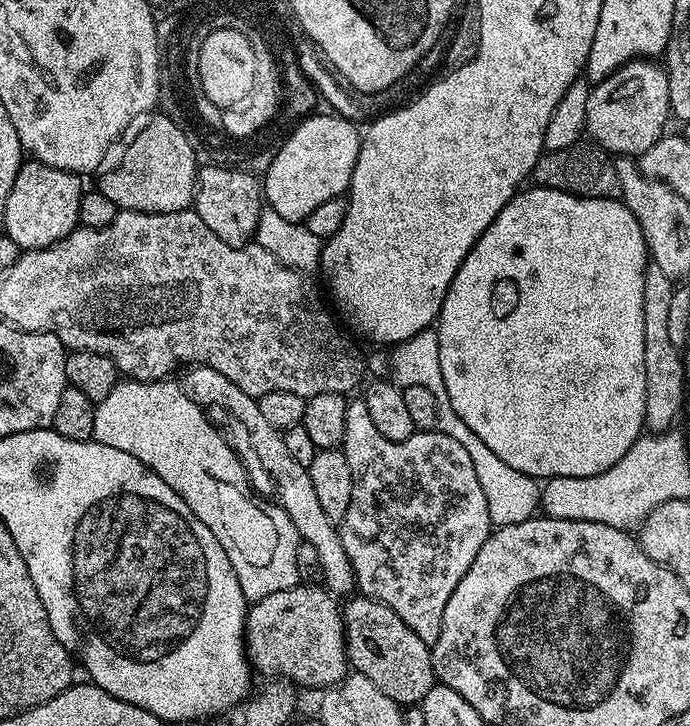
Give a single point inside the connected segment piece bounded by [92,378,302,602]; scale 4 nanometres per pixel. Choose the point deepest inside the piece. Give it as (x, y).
(155, 421)

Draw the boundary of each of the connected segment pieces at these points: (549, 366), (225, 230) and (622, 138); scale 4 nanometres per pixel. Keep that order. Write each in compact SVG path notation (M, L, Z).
M528 186L517 192L498 218L478 238L478 242L466 254L446 298L435 325L438 334L438 362L442 362L442 380L446 382L446 394L450 394L450 406L458 410L458 418L514 470L537 478L569 476L586 478L610 470L630 446L645 431L646 425L646 334L642 316L644 298L644 275L650 257L648 243L634 214L620 200L582 198L566 194L562 190L550 190L539 186Z
M210 166L200 168L196 173L196 195L194 210L222 242L230 246L242 247L255 237L256 227L262 211L262 184L253 173Z
M637 58L591 85L586 102L586 132L613 157L638 158L665 135L670 121L668 74L659 63Z

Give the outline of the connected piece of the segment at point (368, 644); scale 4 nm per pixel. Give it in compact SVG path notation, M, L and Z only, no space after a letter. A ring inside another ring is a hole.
M363 594L353 595L342 604L344 627L348 642L348 662L361 672L386 698L401 706L419 705L437 683L432 669L432 650L422 642L390 606ZM356 596L356 597L355 597ZM353 599L353 600L352 600Z

